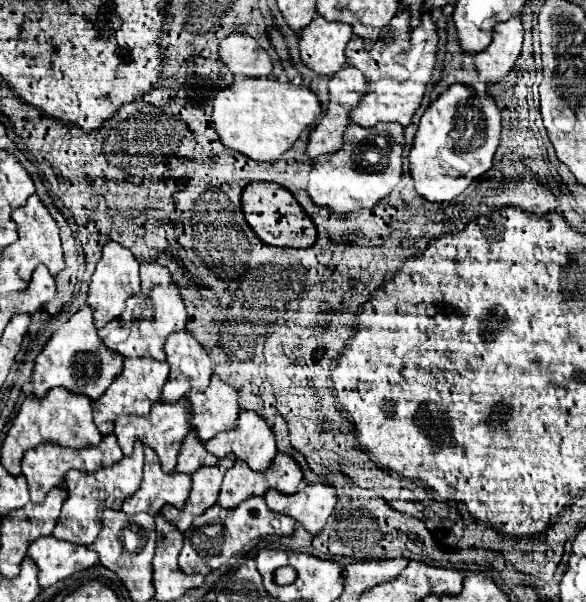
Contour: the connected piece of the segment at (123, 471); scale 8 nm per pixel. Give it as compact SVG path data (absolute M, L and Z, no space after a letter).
M135 443L135 451L131 457L123 457L119 465L111 469L101 469L99 473L79 473L71 471L65 477L67 501L63 503L61 517L53 529L53 535L63 541L71 541L75 545L89 545L97 539L101 531L101 513L105 509L121 509L123 501L139 489L143 477L143 445Z

